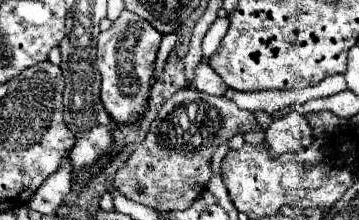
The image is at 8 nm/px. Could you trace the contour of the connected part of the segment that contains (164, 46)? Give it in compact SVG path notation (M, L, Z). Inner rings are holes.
M168 34L168 36L162 38L160 50L158 50L158 60L156 60L156 74L162 72L162 66L164 66L164 62L166 62L168 54L170 54L170 50L172 50L176 44L178 44L178 34Z

